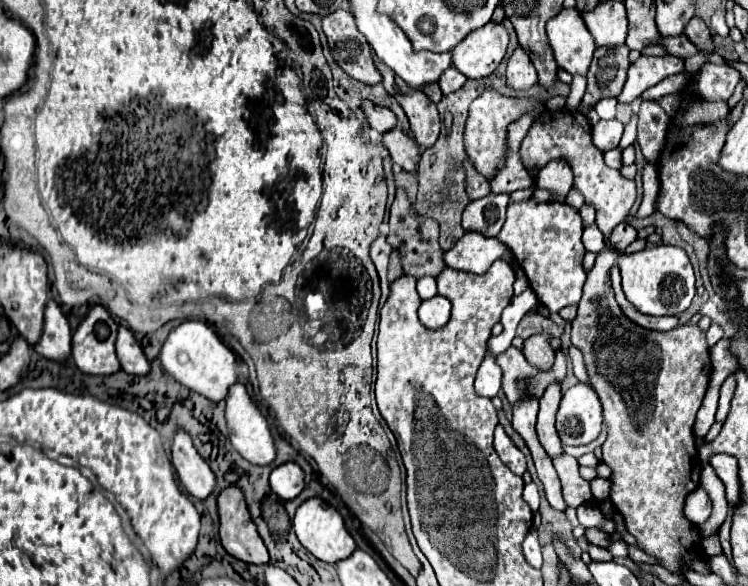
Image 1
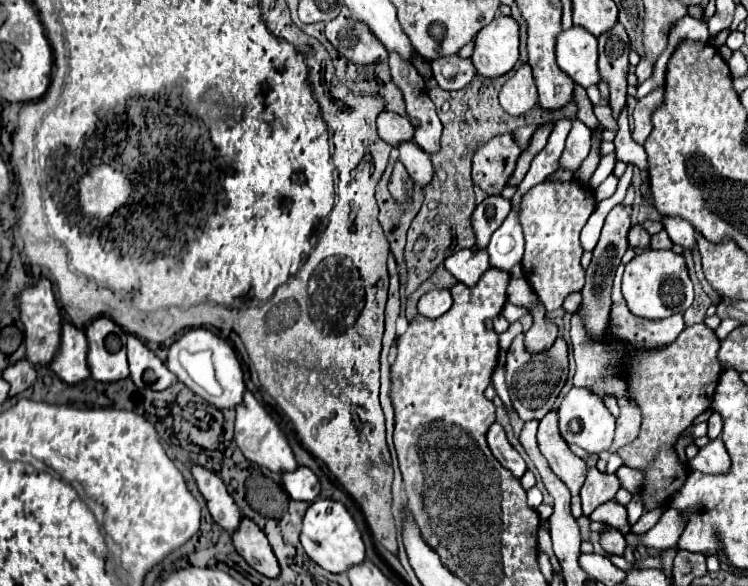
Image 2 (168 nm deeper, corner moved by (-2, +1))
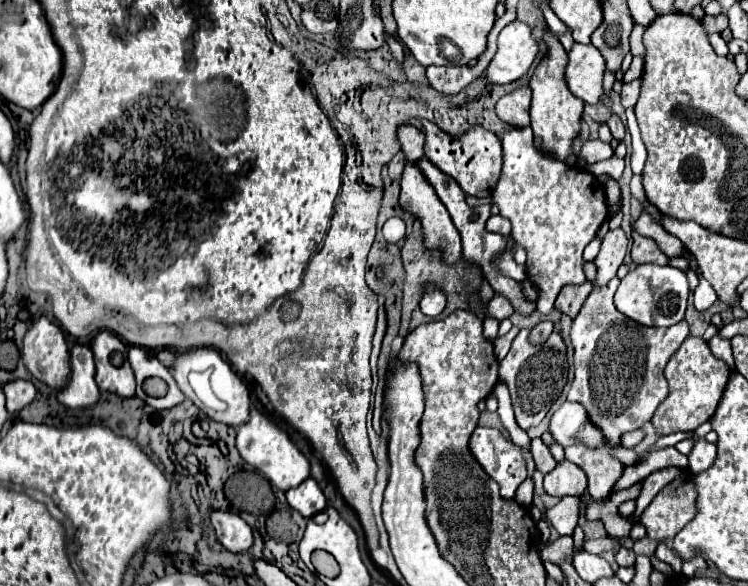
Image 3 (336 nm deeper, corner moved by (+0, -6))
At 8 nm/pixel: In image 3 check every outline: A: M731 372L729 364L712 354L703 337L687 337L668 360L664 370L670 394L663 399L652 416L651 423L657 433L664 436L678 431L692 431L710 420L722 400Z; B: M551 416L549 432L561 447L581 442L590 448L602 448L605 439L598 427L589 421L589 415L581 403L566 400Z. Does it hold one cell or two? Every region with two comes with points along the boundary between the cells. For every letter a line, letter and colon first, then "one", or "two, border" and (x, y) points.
A: one
B: one

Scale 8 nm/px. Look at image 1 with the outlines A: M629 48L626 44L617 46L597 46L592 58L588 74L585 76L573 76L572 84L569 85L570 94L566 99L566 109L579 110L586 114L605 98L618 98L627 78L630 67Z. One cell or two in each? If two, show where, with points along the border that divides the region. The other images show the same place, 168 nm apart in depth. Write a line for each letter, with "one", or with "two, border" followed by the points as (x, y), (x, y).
A: two, border (586, 76), (586, 87), (576, 107), (577, 109)

